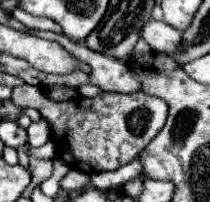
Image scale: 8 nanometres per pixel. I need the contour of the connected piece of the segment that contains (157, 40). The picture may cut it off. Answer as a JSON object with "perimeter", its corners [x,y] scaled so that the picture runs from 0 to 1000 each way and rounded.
{"perimeter":[[[710,99],[681,149],[671,149],[671,188],[748,257],[824,257],[843,248],[843,208],[862,208],[862,168],[852,149],[814,139],[786,109],[757,99]]]}

